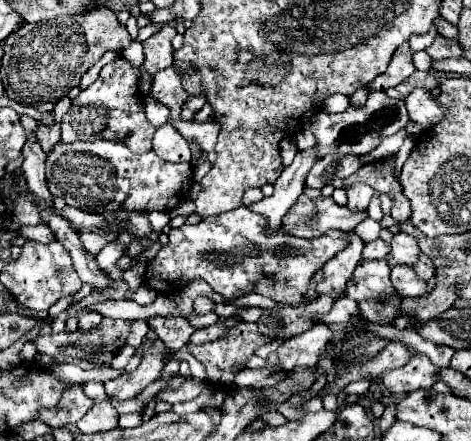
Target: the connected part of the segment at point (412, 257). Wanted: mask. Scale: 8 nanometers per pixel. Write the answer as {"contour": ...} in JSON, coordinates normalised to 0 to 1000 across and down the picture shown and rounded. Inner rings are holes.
{"contour":[[[854,524],[854,528],[837,533],[837,542],[832,542],[832,574],[828,578],[837,583],[841,596],[875,605],[875,601],[883,601],[887,583],[892,583],[892,560],[887,560],[887,551],[883,551],[883,542],[875,533]]]}

